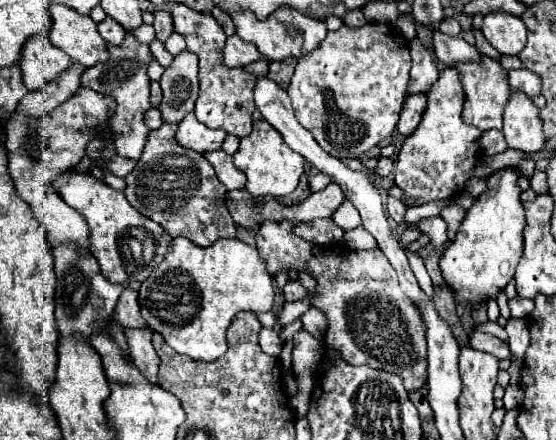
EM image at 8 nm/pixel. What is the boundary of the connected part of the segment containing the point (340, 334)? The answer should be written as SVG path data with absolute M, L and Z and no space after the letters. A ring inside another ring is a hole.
M265 220L259 226L259 232L255 236L257 240L257 250L261 258L265 260L267 272L271 276L277 276L279 270L297 270L297 272L307 272L317 280L315 294L311 296L311 306L321 310L327 318L327 332L323 336L323 342L327 348L337 350L343 354L343 360L347 364L367 364L377 370L385 370L391 374L401 376L403 386L407 392L415 392L423 388L427 382L427 346L425 346L425 332L423 328L423 318L419 316L419 308L403 296L403 290L399 288L397 272L385 258L385 254L379 248L373 250L349 250L345 244L329 244L329 246L317 246L313 242L303 240L293 232L297 222L291 220Z

